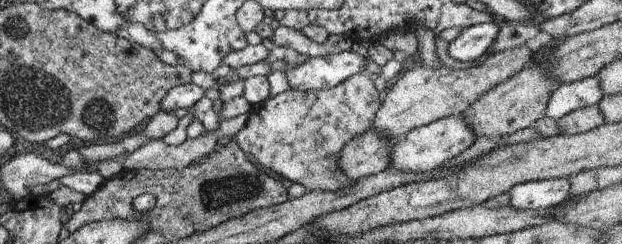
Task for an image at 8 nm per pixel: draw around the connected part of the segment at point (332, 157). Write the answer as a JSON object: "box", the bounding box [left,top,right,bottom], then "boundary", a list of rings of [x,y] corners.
{"box":[234,72,382,191],"boundary":[[[366,72],[331,88],[309,92],[289,89],[252,105],[247,122],[234,138],[261,168],[303,184],[309,191],[338,191],[354,183],[339,166],[340,152],[350,140],[372,128],[381,100],[382,94]]]}

